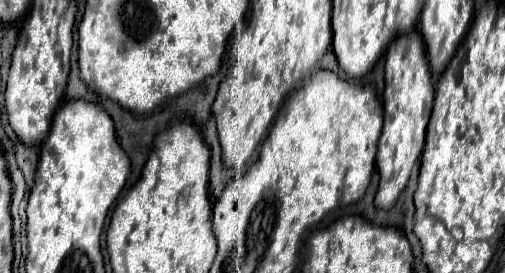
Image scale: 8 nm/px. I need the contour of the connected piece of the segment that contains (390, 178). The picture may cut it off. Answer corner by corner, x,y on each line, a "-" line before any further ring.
411,31
407,35
399,35
387,51
385,61
385,127
379,139
377,151
377,171
379,171
379,189
375,195
377,209
391,209
399,199
401,191
407,187
413,165
419,161
425,147
425,131
431,117
435,99
435,89
431,83
429,63
425,55
425,43
421,33

